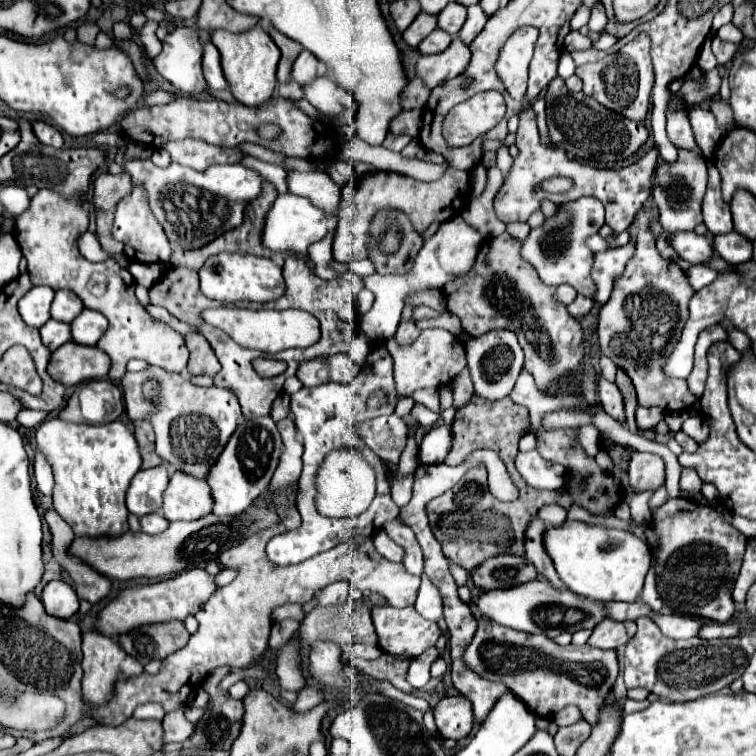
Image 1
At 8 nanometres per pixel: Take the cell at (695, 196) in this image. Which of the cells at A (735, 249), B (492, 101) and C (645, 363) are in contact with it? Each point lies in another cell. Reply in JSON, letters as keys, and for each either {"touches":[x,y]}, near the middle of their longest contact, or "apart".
{"A":"apart","B":"apart","C":{"touches":[657,211]}}

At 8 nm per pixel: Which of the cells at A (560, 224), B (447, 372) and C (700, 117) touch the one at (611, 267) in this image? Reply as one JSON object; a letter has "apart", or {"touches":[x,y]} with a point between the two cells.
{"A":{"touches":[591,275]},"B":"apart","C":"apart"}

